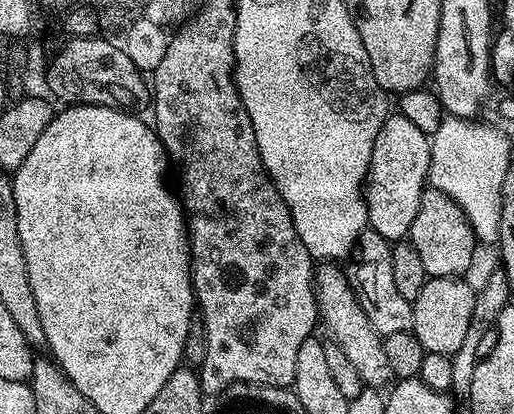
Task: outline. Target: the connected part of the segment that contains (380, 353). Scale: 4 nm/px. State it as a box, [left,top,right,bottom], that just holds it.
[314,263,394,390]

